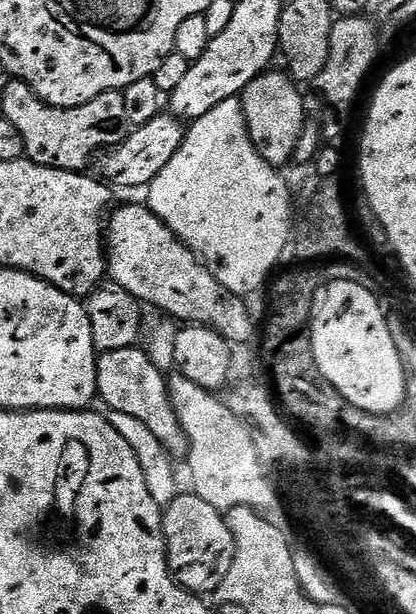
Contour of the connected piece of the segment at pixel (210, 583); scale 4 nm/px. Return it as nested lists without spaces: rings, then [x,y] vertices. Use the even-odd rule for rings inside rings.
[[[178,493],[175,501],[171,501],[164,508],[161,517],[161,528],[165,534],[165,556],[169,562],[169,571],[173,574],[173,580],[184,587],[186,591],[192,591],[198,597],[205,597],[216,592],[218,585],[231,573],[231,561],[235,561],[235,537],[227,525],[224,514],[218,511],[215,505],[207,505],[203,497],[195,493]]]

